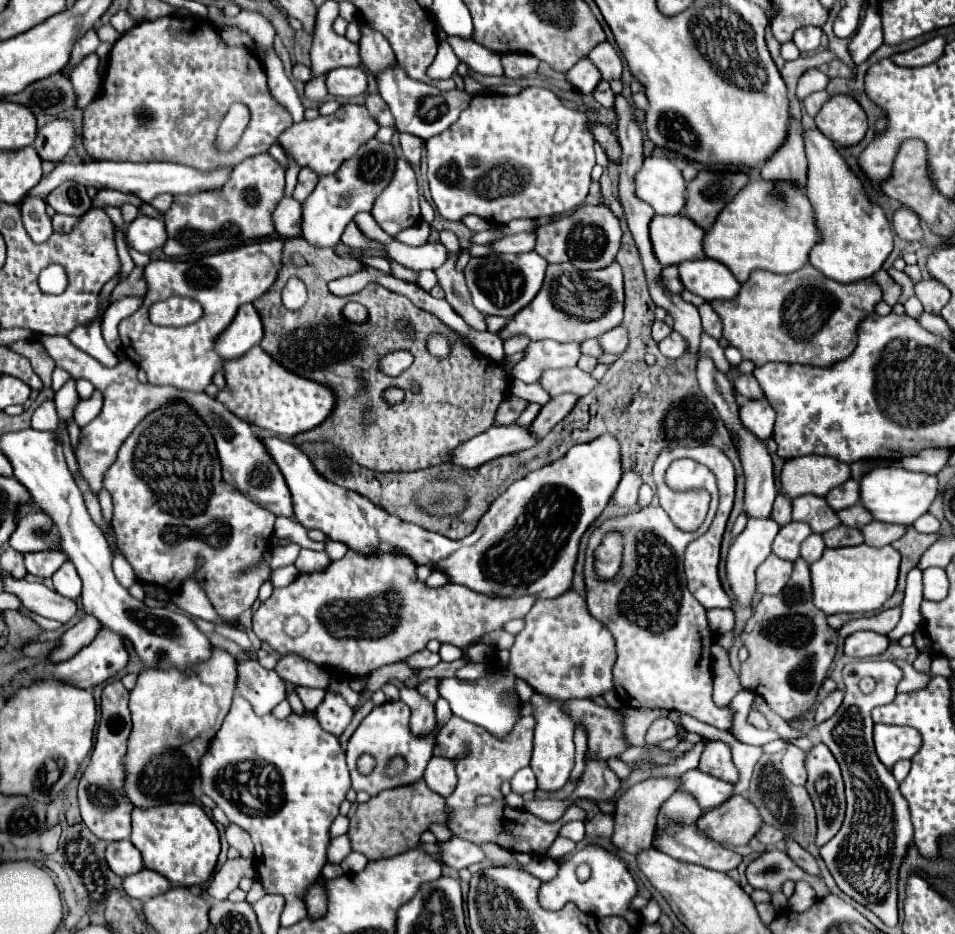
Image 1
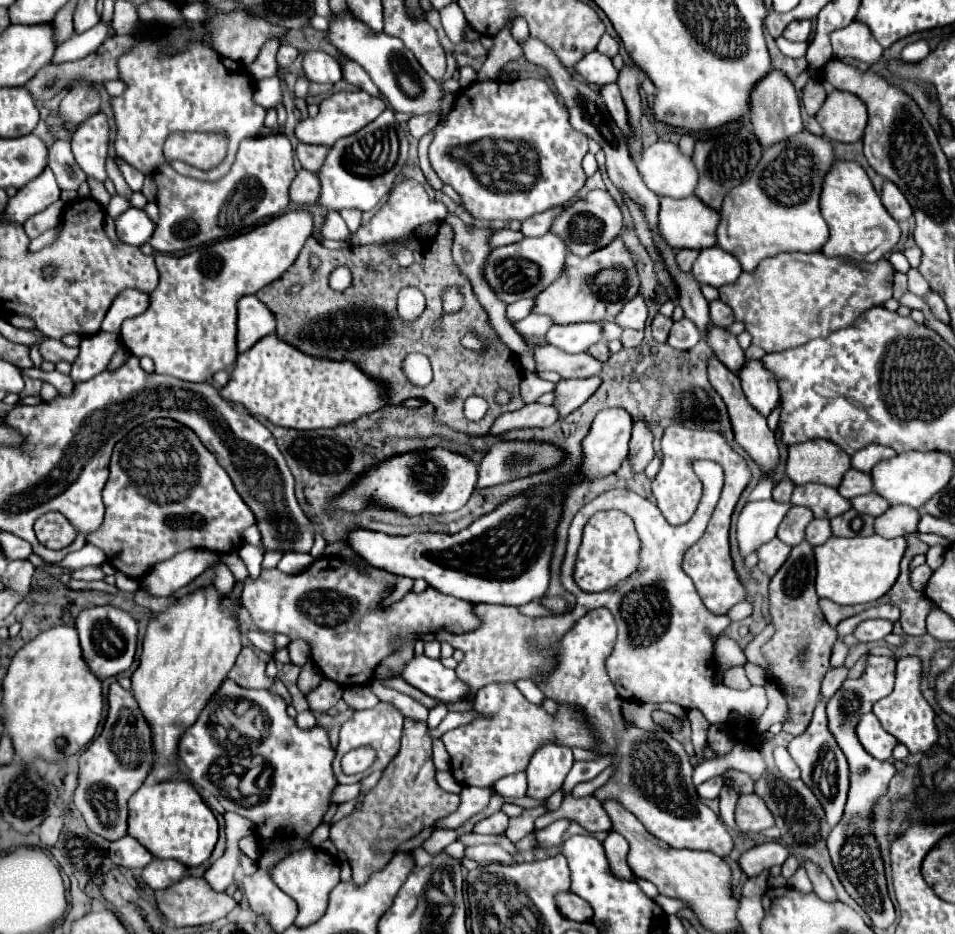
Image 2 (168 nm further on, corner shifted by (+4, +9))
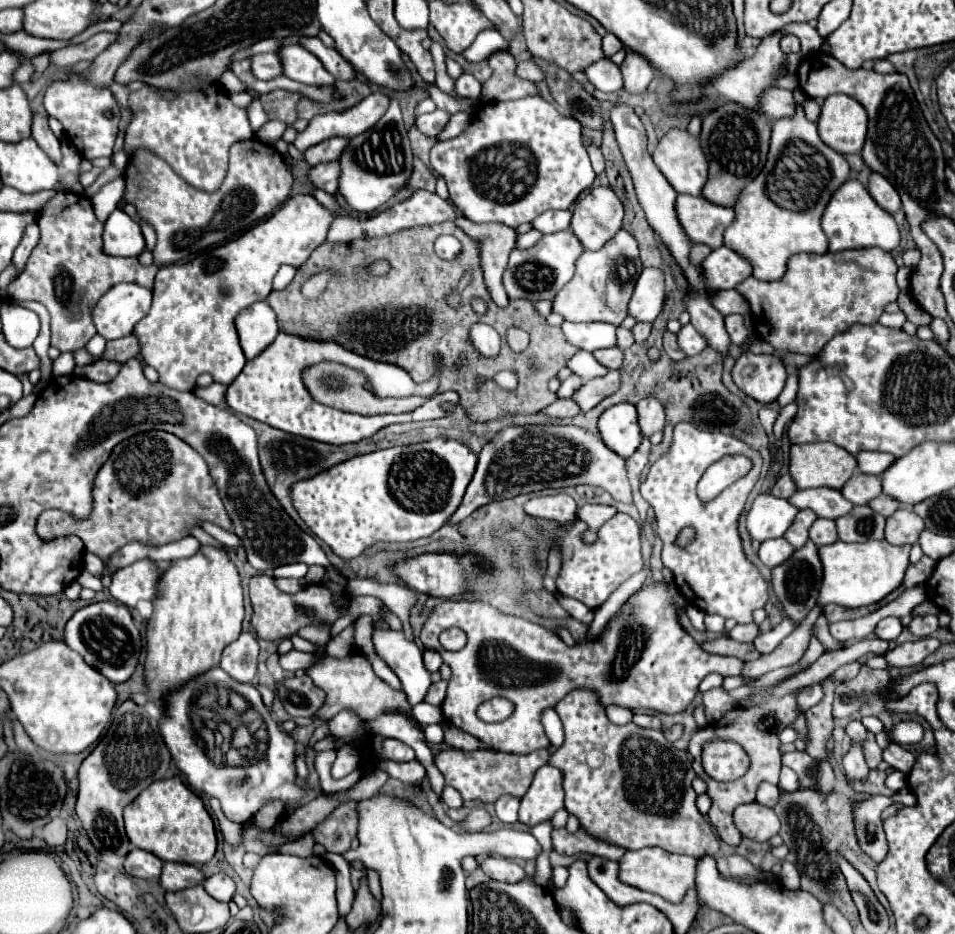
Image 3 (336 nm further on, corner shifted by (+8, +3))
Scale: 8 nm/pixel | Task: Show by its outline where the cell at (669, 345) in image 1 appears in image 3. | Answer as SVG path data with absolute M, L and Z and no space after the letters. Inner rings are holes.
M691 324L683 326L683 328L677 332L677 342L679 342L679 348L681 348L687 356L695 356L695 354L699 354L699 352L705 348L705 340L699 338L697 330L695 330Z

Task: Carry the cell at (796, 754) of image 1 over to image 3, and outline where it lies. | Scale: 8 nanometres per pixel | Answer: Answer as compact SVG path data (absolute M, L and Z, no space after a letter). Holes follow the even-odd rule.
M783 766L783 768L781 768L781 776L779 776L779 786L781 786L783 790L787 790L787 792L791 792L791 790L797 790L797 788L799 788L797 774L795 774L791 768Z

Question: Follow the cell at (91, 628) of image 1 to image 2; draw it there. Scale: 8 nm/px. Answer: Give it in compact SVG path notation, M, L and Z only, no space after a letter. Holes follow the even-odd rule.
M59 626L41 632L35 640L27 642L11 660L9 672L3 680L3 708L5 708L5 728L13 740L15 752L21 760L31 762L35 756L45 760L57 760L83 750L97 732L103 714L103 686L101 680L89 670L83 660L79 636L75 628Z

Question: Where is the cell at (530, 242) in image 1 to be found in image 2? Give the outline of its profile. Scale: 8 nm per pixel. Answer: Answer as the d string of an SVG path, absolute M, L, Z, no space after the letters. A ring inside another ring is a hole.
M553 208L553 210L549 210L549 212L541 212L541 214L537 214L537 216L531 216L531 218L527 218L527 220L523 222L521 232L523 232L525 236L543 236L545 232L549 232L553 220L555 220L561 212L563 212L563 208Z

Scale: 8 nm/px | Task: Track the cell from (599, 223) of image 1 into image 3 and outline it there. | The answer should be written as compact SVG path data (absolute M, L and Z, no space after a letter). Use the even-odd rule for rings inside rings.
M609 186L591 188L573 208L571 230L585 250L601 250L603 244L621 230L621 200Z

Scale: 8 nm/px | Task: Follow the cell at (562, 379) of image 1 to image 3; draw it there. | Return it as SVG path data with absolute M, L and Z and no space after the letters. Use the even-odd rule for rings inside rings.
M577 352L573 358L567 360L565 364L573 374L577 374L581 380L591 380L591 378L597 378L597 376L605 376L607 374L607 368L601 366L593 354L589 352Z

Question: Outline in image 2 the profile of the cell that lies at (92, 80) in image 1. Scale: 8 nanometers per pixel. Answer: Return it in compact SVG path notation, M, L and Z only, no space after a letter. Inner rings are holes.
M101 18L97 22L97 26L93 26L91 30L87 30L83 34L75 34L75 36L71 36L69 42L61 44L59 48L55 48L55 54L53 54L51 62L59 64L59 62L85 58L85 54L95 52L103 44L103 40L107 38L107 32L109 32L109 22L105 22Z

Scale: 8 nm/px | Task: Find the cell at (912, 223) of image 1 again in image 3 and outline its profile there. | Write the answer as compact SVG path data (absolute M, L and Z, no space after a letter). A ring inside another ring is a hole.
M877 172L871 174L869 178L869 194L873 196L873 200L889 214L895 214L901 210L901 200L897 190Z

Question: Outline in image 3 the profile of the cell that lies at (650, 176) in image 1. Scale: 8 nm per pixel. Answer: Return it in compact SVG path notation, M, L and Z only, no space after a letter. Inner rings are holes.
M669 130L651 158L677 194L701 194L707 182L707 162L695 136L685 130Z

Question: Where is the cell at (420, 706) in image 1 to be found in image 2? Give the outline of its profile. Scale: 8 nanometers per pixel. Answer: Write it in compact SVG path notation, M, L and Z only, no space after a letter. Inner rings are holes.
M405 720L401 750L385 768L383 778L373 790L367 792L359 810L353 810L353 814L331 826L331 842L337 846L337 850L347 854L353 870L353 882L357 886L365 884L373 872L381 870L391 860L391 852L399 844L407 842L421 830L435 824L439 818L445 818L457 810L461 800L455 802L455 798L459 796L441 790L435 780L435 772L437 768L433 766L431 758L427 724Z

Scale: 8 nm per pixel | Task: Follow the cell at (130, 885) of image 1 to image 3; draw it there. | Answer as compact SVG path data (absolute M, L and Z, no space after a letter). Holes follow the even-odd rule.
M165 862L163 872L159 876L159 884L165 892L177 892L185 890L189 886L195 886L203 880L203 872L197 866L189 864L177 864L177 862Z

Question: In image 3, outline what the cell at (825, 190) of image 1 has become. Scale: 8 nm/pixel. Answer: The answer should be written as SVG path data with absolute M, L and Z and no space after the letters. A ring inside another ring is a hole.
M847 180L829 200L823 218L821 218L823 232L829 238L829 252L841 252L849 248L881 248L891 252L899 246L899 230L891 214L881 210L877 202L869 196L867 188L859 180Z

